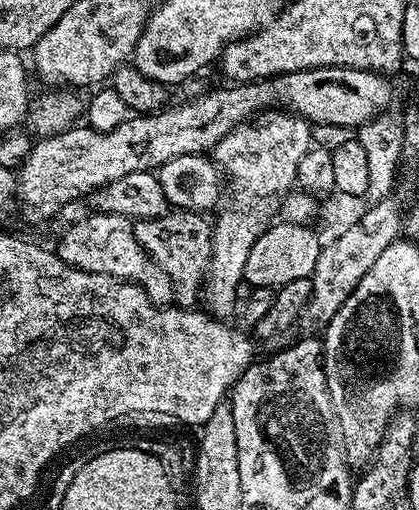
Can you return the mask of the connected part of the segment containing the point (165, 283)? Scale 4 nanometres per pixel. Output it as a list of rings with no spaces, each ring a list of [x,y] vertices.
[[[91,213],[92,214],[86,215],[85,218],[78,219],[77,222],[61,236],[60,243],[54,246],[55,254],[60,257],[63,262],[79,270],[98,272],[99,274],[105,274],[111,278],[121,278],[123,282],[132,282],[136,286],[140,286],[155,306],[161,307],[169,305],[169,303],[173,301],[170,276],[166,276],[166,272],[162,272],[162,268],[158,268],[158,264],[154,259],[138,244],[133,219],[122,216],[121,214]]]

